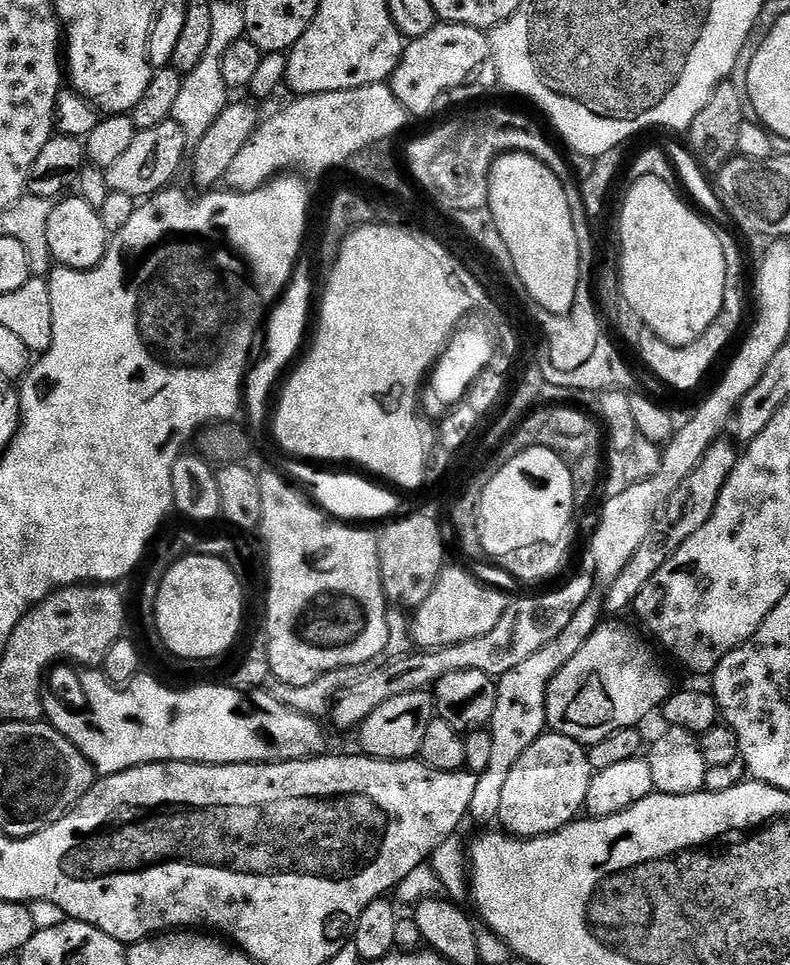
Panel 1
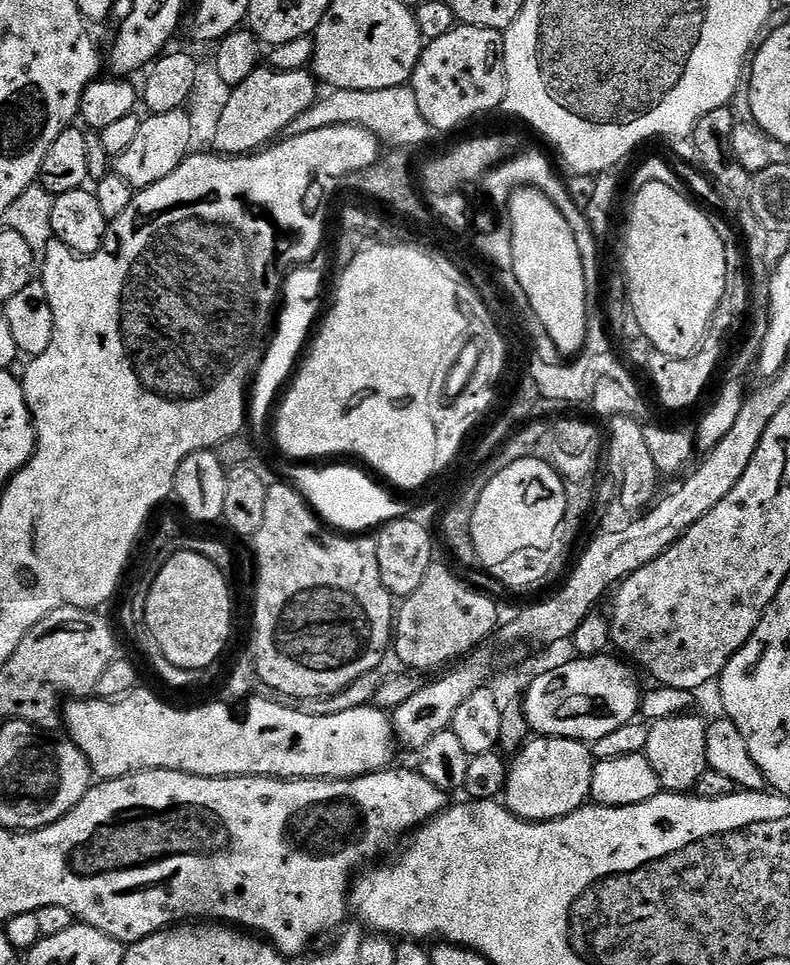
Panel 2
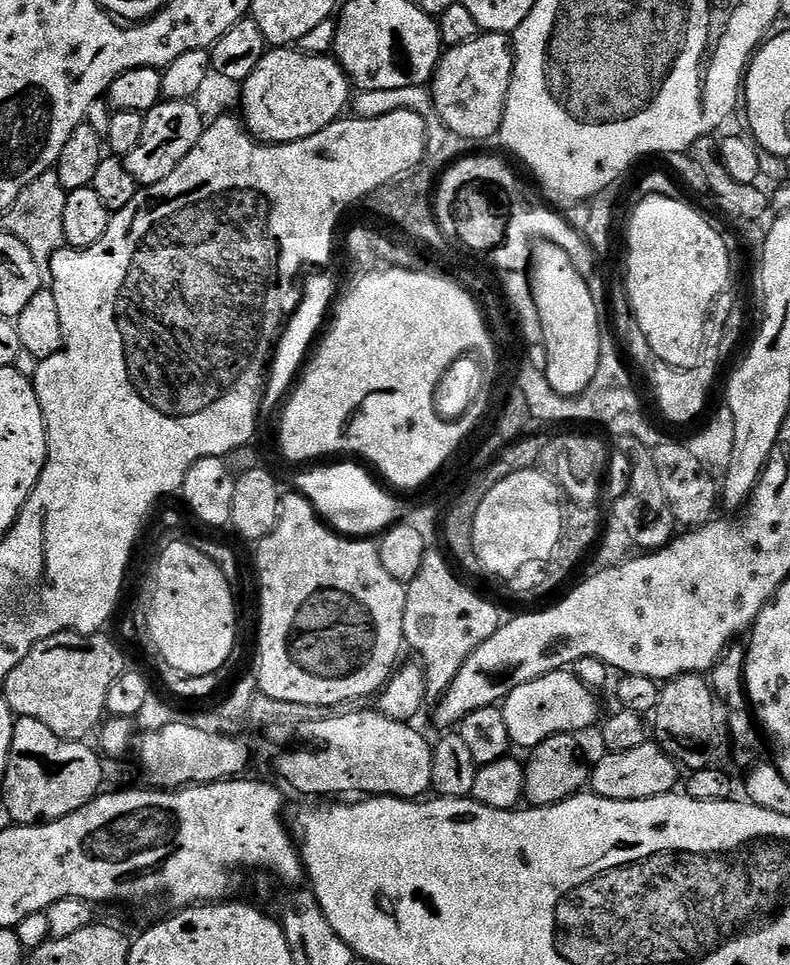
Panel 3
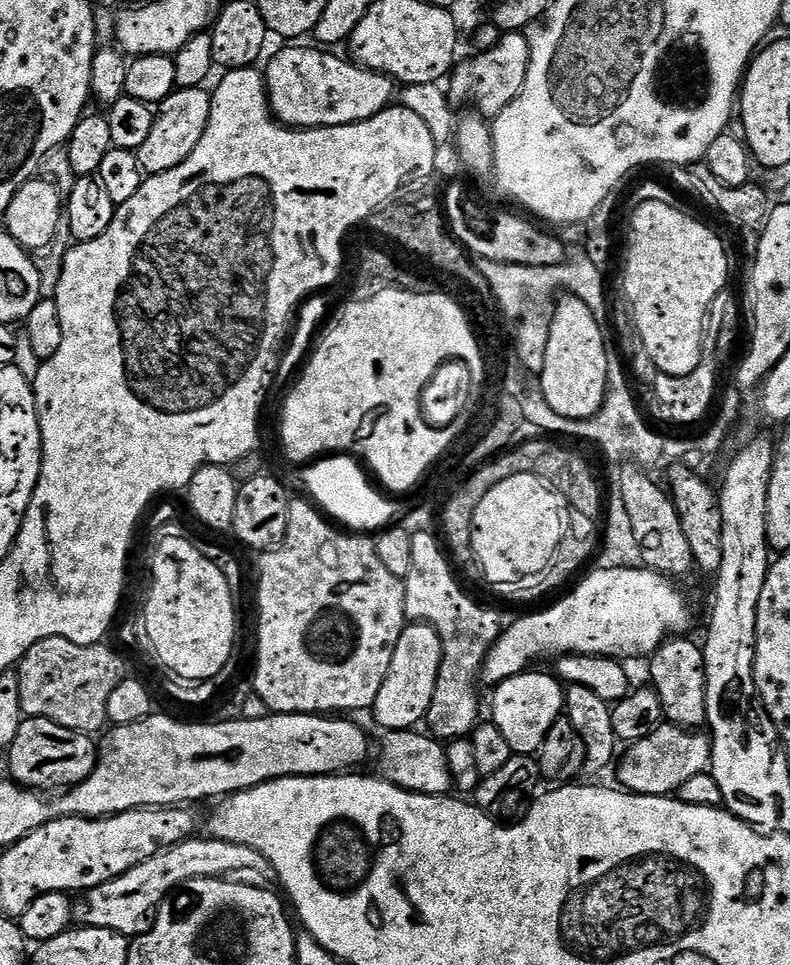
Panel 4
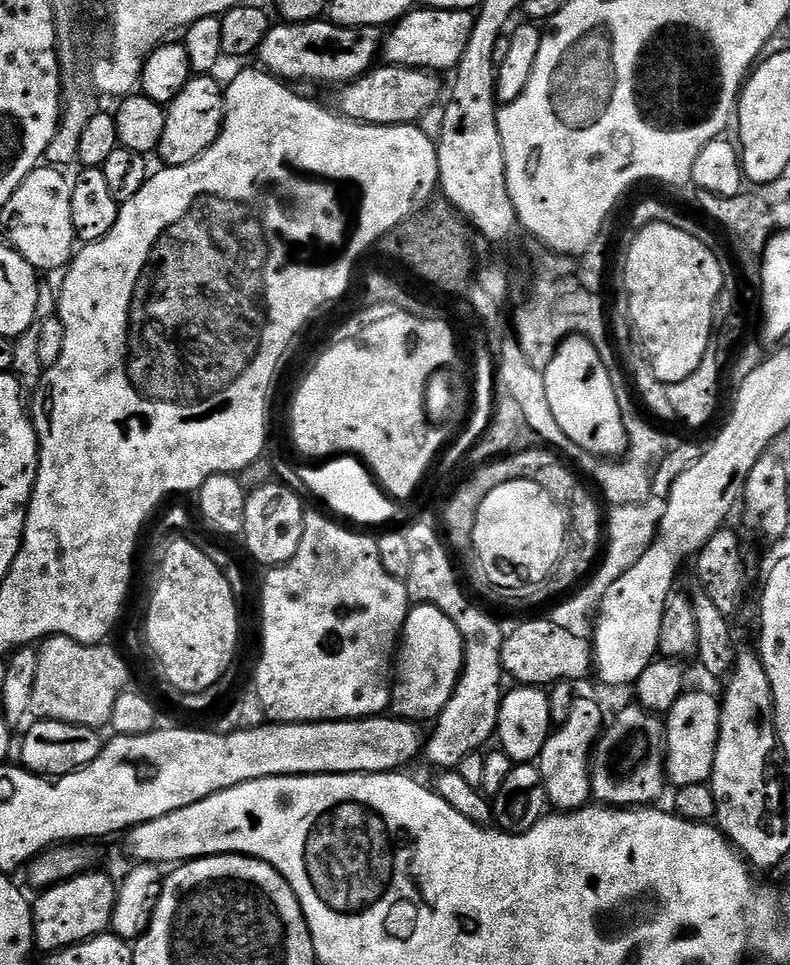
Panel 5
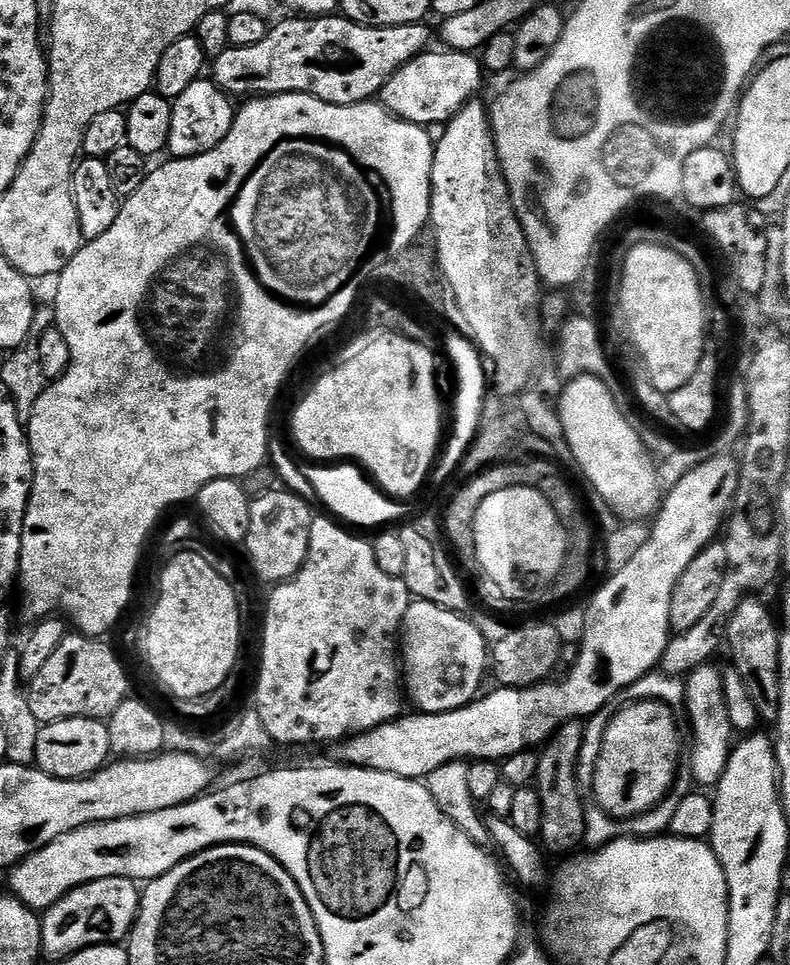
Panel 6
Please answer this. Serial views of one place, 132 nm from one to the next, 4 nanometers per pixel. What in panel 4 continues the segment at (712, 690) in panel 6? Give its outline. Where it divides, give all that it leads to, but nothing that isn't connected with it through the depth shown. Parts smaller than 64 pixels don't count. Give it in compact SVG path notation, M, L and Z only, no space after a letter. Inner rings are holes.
M661 722L654 734L635 741L624 757L615 765L619 787L637 796L672 796L682 782L694 774L708 772L712 762L712 741L707 735L679 728L676 724Z

